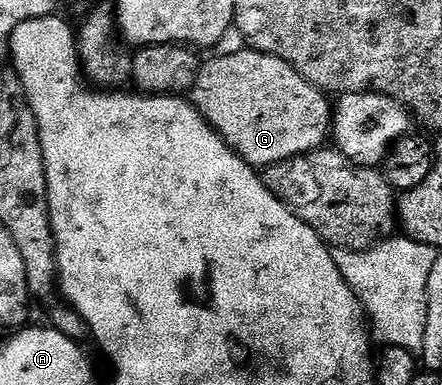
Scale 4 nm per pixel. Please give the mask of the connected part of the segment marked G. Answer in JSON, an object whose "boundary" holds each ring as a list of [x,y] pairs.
{"boundary":[[[245,48],[236,55],[211,56],[210,62],[203,64],[196,75],[194,86],[190,88],[188,100],[194,106],[195,111],[211,125],[224,139],[224,143],[240,159],[244,159],[248,164],[253,165],[255,170],[264,171],[269,165],[275,165],[281,161],[287,161],[293,157],[299,157],[305,153],[311,153],[313,149],[321,149],[327,144],[332,133],[332,101],[323,90],[318,89],[308,79],[304,79],[291,65],[284,63],[284,59],[273,57],[267,53],[259,53],[257,49]]]}

